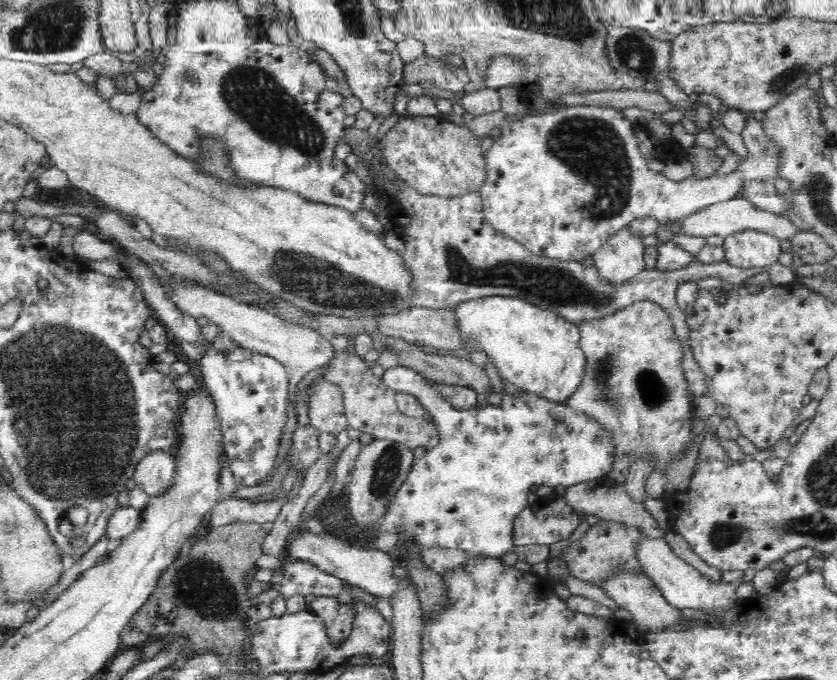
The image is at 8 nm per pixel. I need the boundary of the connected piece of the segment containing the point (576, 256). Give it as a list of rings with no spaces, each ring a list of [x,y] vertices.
[[[571,106],[558,112],[526,115],[522,120],[507,122],[501,126],[500,138],[485,152],[486,176],[479,188],[483,215],[494,230],[519,242],[534,255],[562,261],[582,261],[586,256],[592,257],[613,234],[634,219],[652,217],[661,224],[673,223],[705,206],[740,196],[744,186],[750,182],[775,180],[784,158],[782,147],[778,147],[772,135],[766,133],[763,124],[756,121],[752,114],[745,114],[749,122],[741,136],[748,150],[746,159],[733,171],[714,173],[704,178],[692,175],[678,182],[650,170],[635,140],[637,125],[616,108]]]

